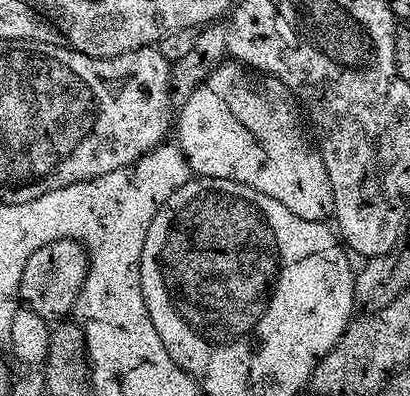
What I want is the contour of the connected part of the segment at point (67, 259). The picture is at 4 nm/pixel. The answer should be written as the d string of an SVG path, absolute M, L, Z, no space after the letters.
M59 235L43 241L32 252L20 278L21 304L47 319L62 319L78 304L78 296L84 287L86 272L90 270L90 258L81 240L70 235Z

